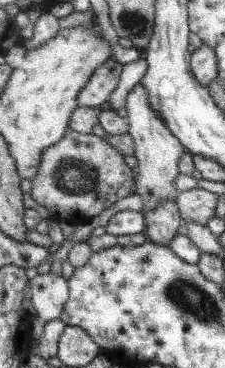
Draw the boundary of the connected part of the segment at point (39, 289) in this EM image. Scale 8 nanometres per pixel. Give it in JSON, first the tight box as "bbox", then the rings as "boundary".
{"bbox":[30,269,69,339],"boundary":[[[46,269],[40,270],[37,277],[33,277],[30,281],[31,284],[31,301],[35,310],[37,311],[37,319],[33,321],[32,336],[34,339],[39,339],[44,332],[44,327],[47,322],[60,319],[61,313],[65,303],[69,299],[69,287],[67,280],[62,275],[55,275]]]}

